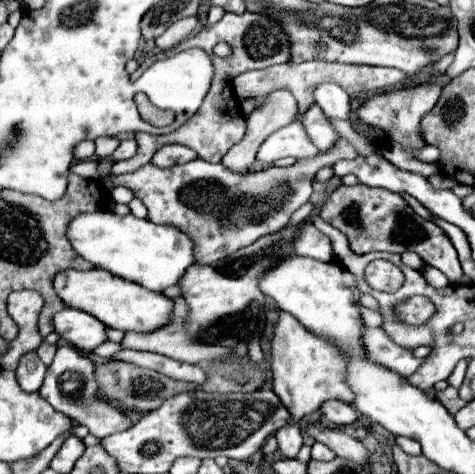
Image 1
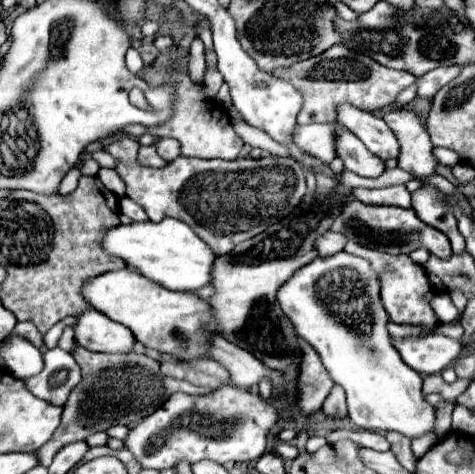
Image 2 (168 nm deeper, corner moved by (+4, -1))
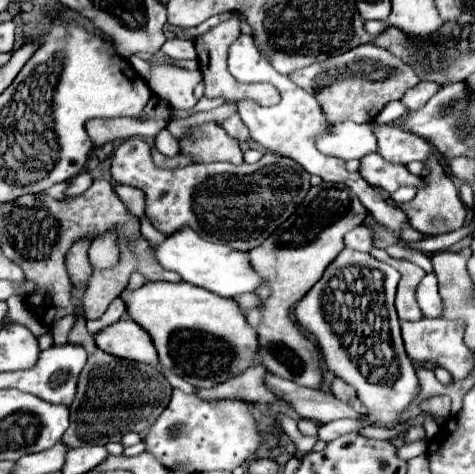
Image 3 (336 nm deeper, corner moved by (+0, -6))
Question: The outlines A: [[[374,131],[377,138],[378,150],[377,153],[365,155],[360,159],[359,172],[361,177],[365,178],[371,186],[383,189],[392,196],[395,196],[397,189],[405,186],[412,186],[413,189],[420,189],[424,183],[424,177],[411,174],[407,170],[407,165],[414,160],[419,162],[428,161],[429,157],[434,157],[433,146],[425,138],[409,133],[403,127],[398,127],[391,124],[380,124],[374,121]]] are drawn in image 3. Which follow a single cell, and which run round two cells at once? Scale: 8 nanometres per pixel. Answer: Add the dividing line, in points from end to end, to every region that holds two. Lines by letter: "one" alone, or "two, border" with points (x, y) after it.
A: two, border (377, 153), (389, 161), (400, 162), (405, 165)

